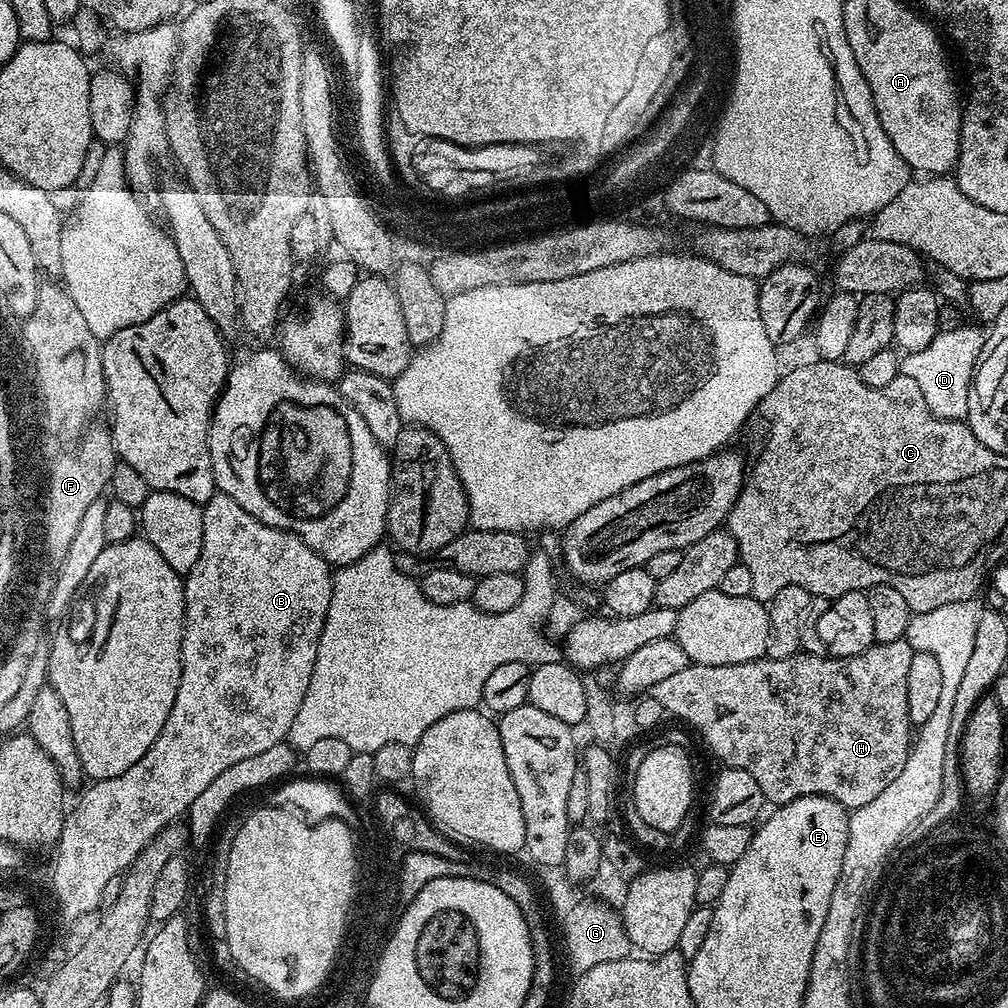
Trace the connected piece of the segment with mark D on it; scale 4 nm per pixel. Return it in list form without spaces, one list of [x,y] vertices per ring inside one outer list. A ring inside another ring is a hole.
[[[963,326],[958,330],[939,331],[934,342],[926,346],[926,350],[909,352],[900,356],[900,371],[903,375],[914,378],[914,382],[918,382],[918,386],[922,389],[922,398],[926,398],[926,406],[930,406],[934,415],[947,420],[964,420],[968,415],[968,396],[972,392],[972,377],[975,376],[976,365],[980,363],[985,351],[985,333],[983,336],[976,328]]]

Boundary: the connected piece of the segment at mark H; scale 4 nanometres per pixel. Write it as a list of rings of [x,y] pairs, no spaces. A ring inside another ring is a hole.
[[[895,640],[885,644],[872,644],[866,651],[857,656],[844,658],[829,658],[824,654],[797,654],[790,658],[778,658],[777,660],[755,660],[753,664],[731,664],[730,666],[710,666],[702,668],[699,666],[689,666],[678,670],[678,674],[670,674],[666,682],[658,682],[650,689],[651,695],[662,704],[665,713],[677,716],[680,720],[685,720],[692,728],[697,728],[704,735],[704,740],[708,743],[708,748],[721,761],[721,765],[738,770],[746,770],[746,774],[754,777],[754,782],[762,786],[762,794],[769,805],[779,806],[794,802],[800,796],[829,796],[834,798],[849,810],[866,806],[866,802],[874,802],[894,778],[898,778],[898,773],[902,771],[902,766],[906,766],[908,751],[912,749],[914,739],[914,726],[908,717],[906,710],[906,686],[908,685],[908,675],[910,674],[910,658],[913,650],[908,645],[908,641]]]

